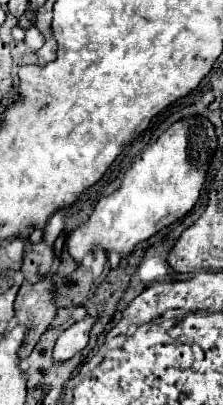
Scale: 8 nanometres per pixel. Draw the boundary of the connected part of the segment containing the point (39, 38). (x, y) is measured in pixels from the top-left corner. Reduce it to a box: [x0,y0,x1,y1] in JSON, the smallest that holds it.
[24,16,44,50]

